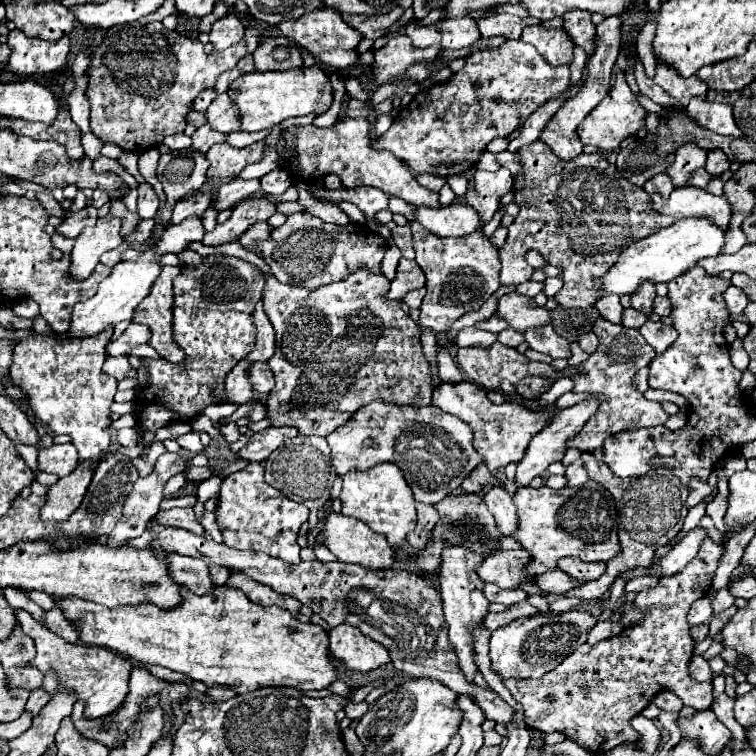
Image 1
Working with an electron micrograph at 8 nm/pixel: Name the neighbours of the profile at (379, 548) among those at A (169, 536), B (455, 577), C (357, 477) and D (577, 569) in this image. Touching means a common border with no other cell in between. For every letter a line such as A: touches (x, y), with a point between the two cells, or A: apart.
A: touches (363, 565)
B: apart
C: touches (368, 527)
D: apart

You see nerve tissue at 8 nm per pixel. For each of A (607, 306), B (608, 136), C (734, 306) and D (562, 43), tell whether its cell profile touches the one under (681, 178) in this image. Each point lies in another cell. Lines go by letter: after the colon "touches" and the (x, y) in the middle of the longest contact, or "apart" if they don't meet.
A: apart
B: apart
C: apart
D: apart

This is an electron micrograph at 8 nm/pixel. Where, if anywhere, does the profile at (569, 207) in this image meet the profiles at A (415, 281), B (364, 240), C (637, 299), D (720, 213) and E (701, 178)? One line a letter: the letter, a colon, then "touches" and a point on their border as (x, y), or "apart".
A: apart
B: apart
C: apart
D: touches (665, 215)
E: apart

